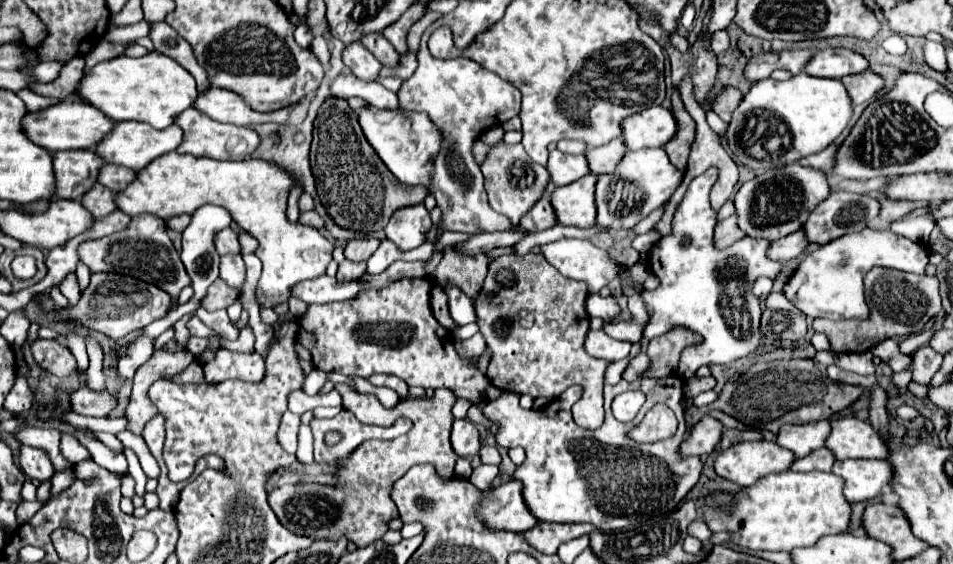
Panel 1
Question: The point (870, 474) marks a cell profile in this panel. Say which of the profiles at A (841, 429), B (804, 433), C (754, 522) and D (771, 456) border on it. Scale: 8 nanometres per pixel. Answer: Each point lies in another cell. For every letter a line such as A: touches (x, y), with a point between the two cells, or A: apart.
A: touches (861, 458)
B: apart
C: touches (843, 486)
D: apart

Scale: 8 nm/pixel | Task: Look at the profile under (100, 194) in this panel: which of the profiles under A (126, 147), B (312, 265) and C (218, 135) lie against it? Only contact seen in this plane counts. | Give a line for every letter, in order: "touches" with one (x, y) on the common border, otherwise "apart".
A: apart
B: touches (115, 201)
C: apart

